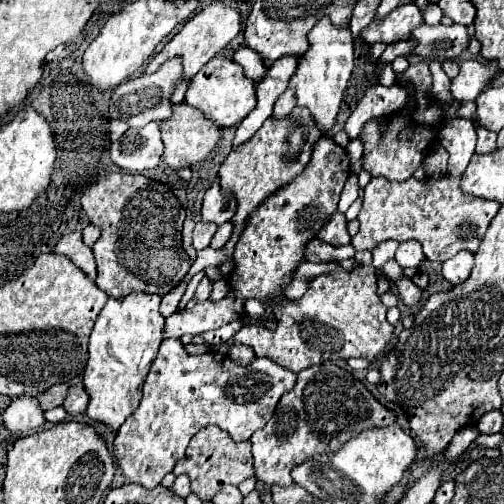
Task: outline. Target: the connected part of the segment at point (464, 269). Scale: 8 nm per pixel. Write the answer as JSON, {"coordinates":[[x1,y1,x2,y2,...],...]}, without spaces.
{"coordinates":[[461,251,443,263,443,277,449,283,459,285,469,277,471,267,473,267,473,255,469,251]]}

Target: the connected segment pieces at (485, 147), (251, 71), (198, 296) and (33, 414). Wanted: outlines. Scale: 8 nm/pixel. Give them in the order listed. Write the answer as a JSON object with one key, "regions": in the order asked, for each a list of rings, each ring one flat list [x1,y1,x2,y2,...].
{"regions":[[[477,127,477,149,475,149,475,153,479,153,479,155,485,155,485,153,491,153,491,151,495,151,497,147,495,147,495,133,491,133,491,131,487,131,487,129,483,129,483,127]],[[239,47,235,53,233,53,233,59,245,69,245,75,249,79,253,79,255,83,259,83,263,79,263,75,267,73,267,67,263,65,263,59,259,53,255,53,253,49,249,47]],[[205,275,203,279,201,279,201,283,199,283,199,287,197,287,197,291,195,291,195,297,193,297,193,301,207,301,207,297,209,297,209,293,211,293,211,285,213,285,213,281]],[[29,395,13,399,13,403,3,413,3,425,11,433,25,433,31,429,39,429,41,425,45,425,39,401]]]}

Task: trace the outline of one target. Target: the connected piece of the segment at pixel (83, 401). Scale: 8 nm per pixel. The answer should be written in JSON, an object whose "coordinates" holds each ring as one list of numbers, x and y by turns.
{"coordinates":[[77,381,77,383,73,383,69,387,69,393,67,393,65,401,63,401,63,409,69,415,79,415,79,413,83,413,87,409,87,403,89,403,89,395,87,395,83,383]]}

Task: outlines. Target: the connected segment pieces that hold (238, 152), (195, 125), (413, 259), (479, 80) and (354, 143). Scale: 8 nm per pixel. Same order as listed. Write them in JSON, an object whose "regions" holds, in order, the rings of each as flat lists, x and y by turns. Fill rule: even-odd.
{"regions":[[[295,107,291,111,291,117,285,117,283,121,275,121,275,117,269,117,265,121,263,129,259,129,259,133,255,133,255,137,251,137,251,141,247,141,247,145,243,145,243,149,231,149,231,153,221,163,219,179,221,179,221,189,223,191,229,189,237,197,237,211,235,211,235,215,231,219,233,225,235,225,233,237,219,251,207,247,207,249,201,249,197,253,197,259,193,261,193,265,189,269,189,275,181,281,181,285,175,287,175,293,167,293,167,297,161,299,159,311,165,317,169,317,171,313,177,311,179,299,181,299,181,295,185,291,185,285,187,285,189,277,193,277,193,273,197,273,197,271,201,271,205,267,221,265,223,261,227,261,227,257,233,253,233,247,235,247,235,241,239,239,241,229,245,227,245,219,249,217,249,213,255,211,265,197,273,195,279,187,287,185,293,177,297,177,305,169,305,165,311,159,313,145,317,143,319,137,321,137,321,133,319,133,319,129,315,129,315,121,311,121,311,113,307,113,307,109]],[[185,103,173,105,173,115,165,121,161,121,159,125,161,129,161,137,165,143,165,151,163,151,163,161,171,167,171,169,179,169,179,167,193,167,197,163,201,163,219,143,221,135,219,135,219,127,213,121,207,121,205,113,189,107]],[[405,241,399,243,399,249,395,251,395,261,401,265,401,269,405,267,419,267,419,263,425,259,423,249,417,241]],[[475,59,461,63,461,71,459,75,451,81,451,95,457,101,465,101,465,99,475,99,483,89,489,87,491,79,495,75,499,75,501,71,497,69,497,63,479,63]],[[361,137,351,139,351,143,347,145,347,153,349,153,351,165,353,165,357,159,361,159,361,155,363,155,363,141,361,141]]]}

